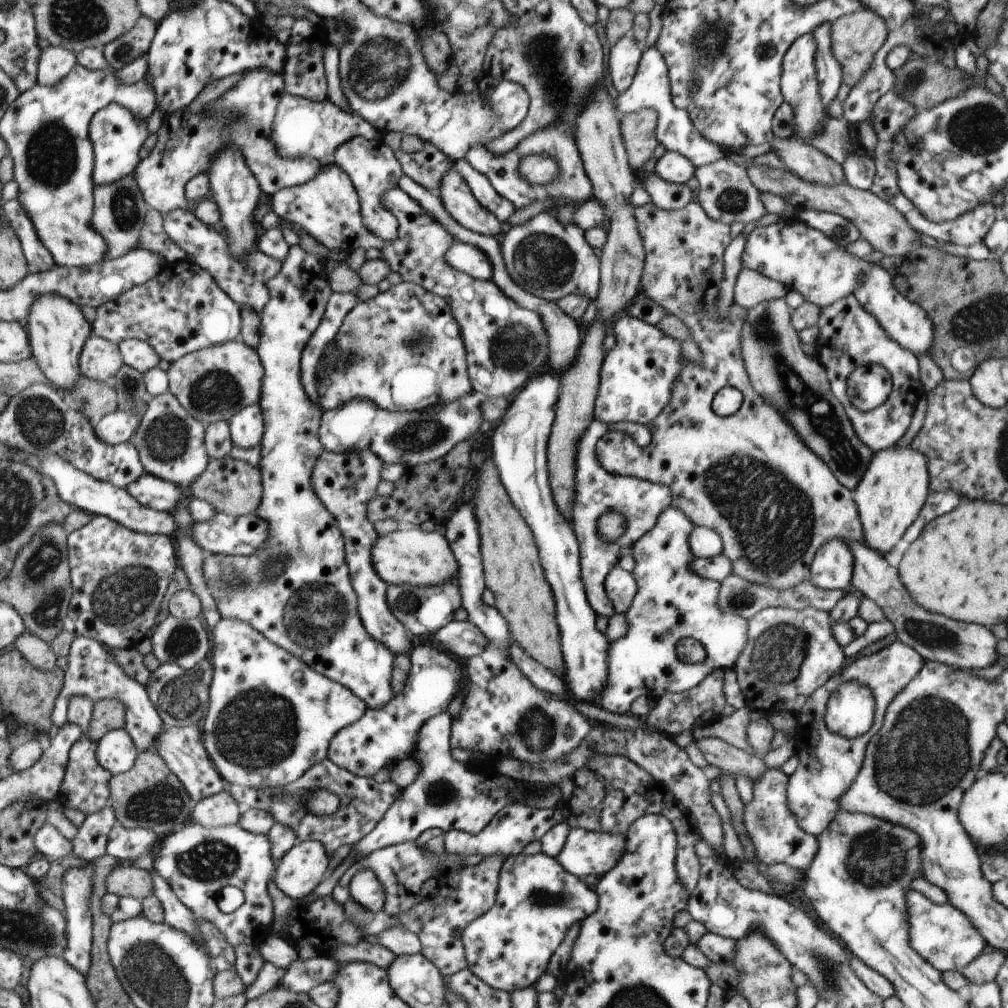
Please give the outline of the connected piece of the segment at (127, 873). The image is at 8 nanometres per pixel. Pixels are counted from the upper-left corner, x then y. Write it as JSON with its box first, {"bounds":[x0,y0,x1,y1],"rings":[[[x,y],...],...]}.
{"bounds":[107,864,153,900],"rings":[[[119,864],[113,868],[113,872],[107,876],[107,892],[115,894],[119,898],[135,898],[145,900],[153,892],[153,878],[147,870]]]}

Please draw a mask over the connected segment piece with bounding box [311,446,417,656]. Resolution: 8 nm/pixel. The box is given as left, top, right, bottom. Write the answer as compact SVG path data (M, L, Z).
M367 446L361 452L347 452L347 454L335 454L335 452L323 450L311 470L311 490L317 494L323 506L337 520L339 532L345 542L343 552L345 552L345 564L349 570L349 582L357 596L357 612L365 630L369 632L373 640L381 642L395 656L403 656L403 654L409 654L417 642L413 642L407 628L391 614L391 608L387 606L387 600L385 600L387 584L375 574L371 564L371 546L379 536L373 524L367 520L367 504L369 500L377 496L375 488L383 480L381 478L383 464L385 462L377 458Z

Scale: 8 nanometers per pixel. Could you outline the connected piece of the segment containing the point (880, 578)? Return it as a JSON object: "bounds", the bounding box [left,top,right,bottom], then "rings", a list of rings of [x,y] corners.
{"bounds":[843,540,997,672],"rings":[[[843,540],[849,546],[849,552],[853,556],[853,576],[851,576],[851,588],[857,590],[863,598],[873,600],[883,612],[885,618],[893,624],[895,638],[903,644],[915,648],[919,656],[925,662],[939,662],[947,664],[951,668],[969,672],[969,670],[983,670],[997,662],[997,642],[991,634],[991,628],[981,624],[965,624],[965,622],[953,622],[939,614],[929,614],[925,608],[917,606],[907,590],[903,588],[899,580],[897,568],[891,568],[883,556],[871,548],[867,548],[863,542],[849,542]]]}

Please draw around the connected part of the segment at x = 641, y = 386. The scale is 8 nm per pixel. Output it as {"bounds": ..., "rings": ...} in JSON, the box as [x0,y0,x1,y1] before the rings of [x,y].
{"bounds":[593,314,687,426],"rings":[[[619,314],[613,320],[611,332],[615,336],[615,346],[605,354],[599,370],[599,390],[593,416],[603,424],[633,422],[647,426],[669,404],[675,380],[679,380],[683,364],[687,364],[681,354],[681,342],[665,336],[657,326],[649,326],[631,314]]]}

